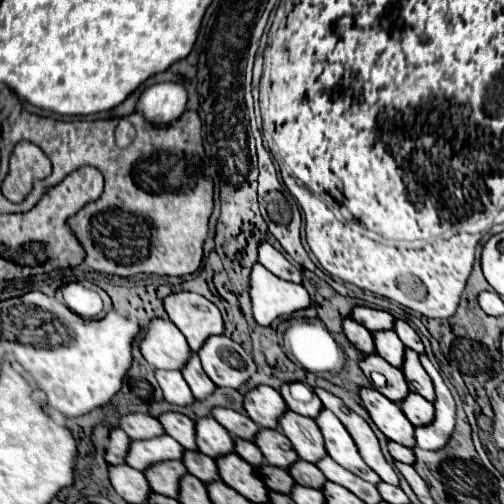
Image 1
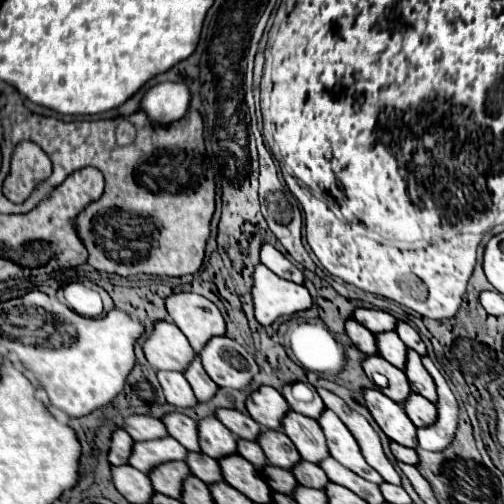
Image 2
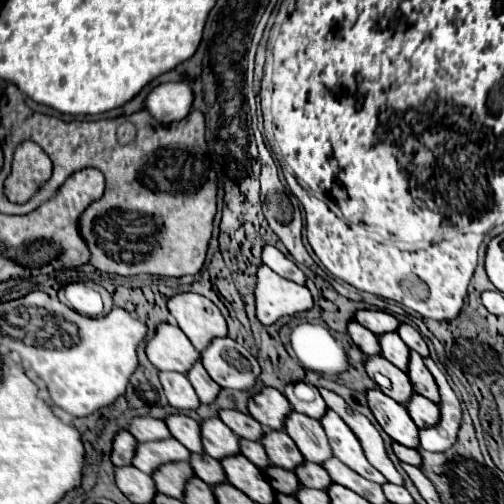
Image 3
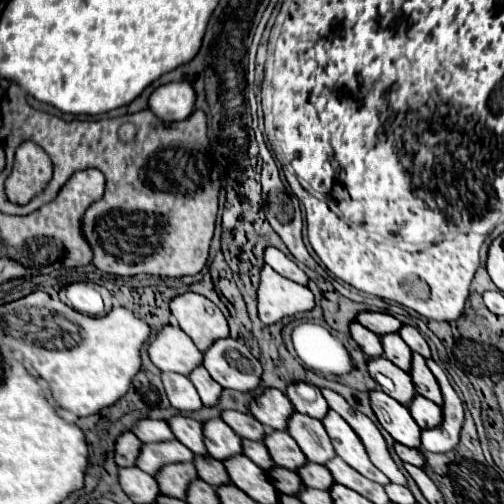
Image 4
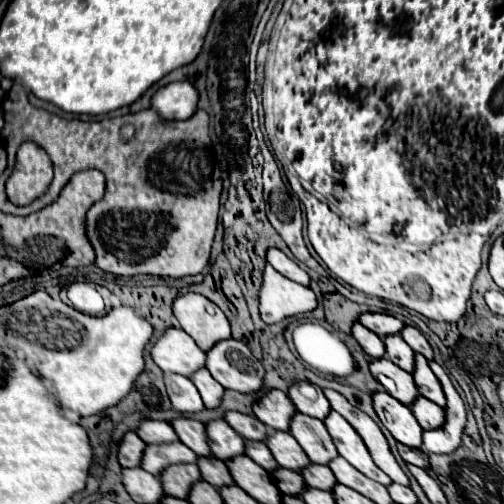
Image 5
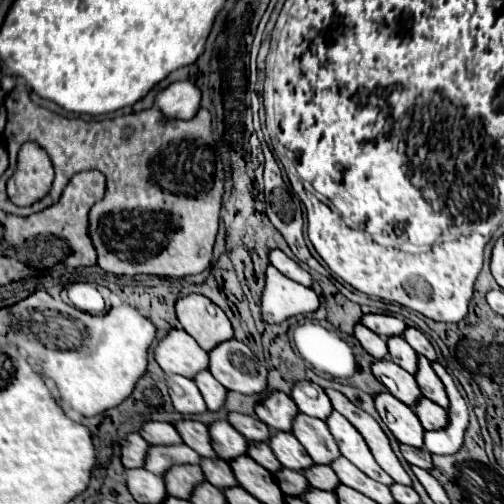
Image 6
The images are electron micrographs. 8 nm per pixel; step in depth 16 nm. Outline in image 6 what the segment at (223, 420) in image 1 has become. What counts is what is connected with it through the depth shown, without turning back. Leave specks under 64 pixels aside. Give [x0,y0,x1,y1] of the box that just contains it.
[226,412,270,442]

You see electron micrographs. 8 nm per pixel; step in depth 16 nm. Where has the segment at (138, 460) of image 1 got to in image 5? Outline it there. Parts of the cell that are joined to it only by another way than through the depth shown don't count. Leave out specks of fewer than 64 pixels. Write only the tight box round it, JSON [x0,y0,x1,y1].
[140,442,196,474]

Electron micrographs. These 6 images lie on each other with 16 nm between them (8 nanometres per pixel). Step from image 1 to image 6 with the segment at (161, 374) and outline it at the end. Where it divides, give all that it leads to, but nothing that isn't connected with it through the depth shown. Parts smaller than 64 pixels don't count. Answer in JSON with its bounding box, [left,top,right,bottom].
[166,374,206,414]

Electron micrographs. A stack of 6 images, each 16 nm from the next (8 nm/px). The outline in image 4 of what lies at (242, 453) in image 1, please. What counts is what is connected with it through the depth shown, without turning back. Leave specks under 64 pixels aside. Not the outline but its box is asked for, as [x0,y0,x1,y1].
[244,440,274,468]

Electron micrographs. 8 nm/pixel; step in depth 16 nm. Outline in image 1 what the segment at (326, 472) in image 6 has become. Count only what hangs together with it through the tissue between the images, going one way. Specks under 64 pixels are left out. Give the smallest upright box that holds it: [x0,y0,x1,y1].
[286,460,326,488]

